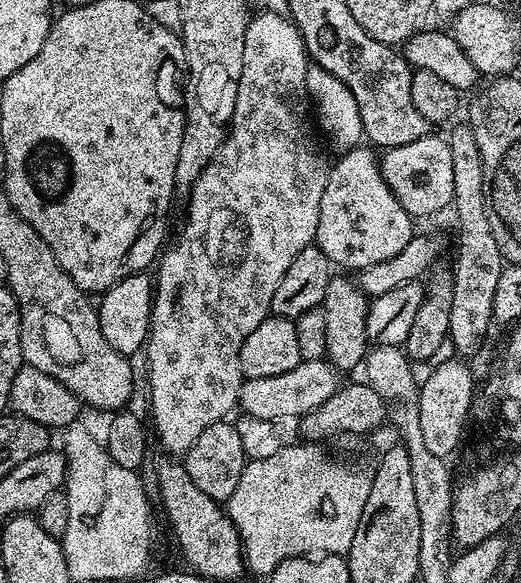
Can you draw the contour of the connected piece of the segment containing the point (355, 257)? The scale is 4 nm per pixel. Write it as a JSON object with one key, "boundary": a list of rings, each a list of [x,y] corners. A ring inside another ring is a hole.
{"boundary":[[[360,145],[353,148],[352,151],[344,151],[338,157],[339,160],[334,160],[333,166],[331,168],[331,182],[327,184],[327,192],[325,197],[321,201],[321,213],[319,214],[319,233],[317,236],[317,246],[323,250],[325,257],[329,257],[332,264],[341,266],[343,269],[351,269],[347,267],[352,267],[352,269],[358,269],[364,267],[365,265],[377,265],[377,261],[389,261],[391,257],[397,257],[397,253],[401,253],[405,249],[411,239],[413,238],[413,230],[411,231],[411,222],[413,222],[413,216],[404,209],[402,202],[398,195],[391,190],[391,187],[387,184],[386,179],[383,177],[383,169],[380,160],[377,158],[376,152],[372,150],[370,146]]]}

